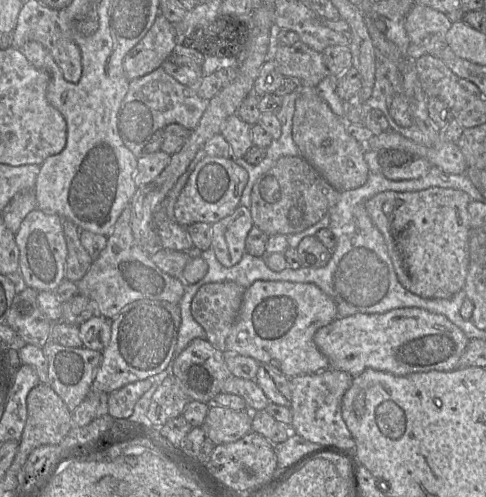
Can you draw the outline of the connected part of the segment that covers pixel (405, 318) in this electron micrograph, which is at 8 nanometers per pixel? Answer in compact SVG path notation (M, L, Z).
M416 307L336 318L318 329L313 339L327 357L329 368L345 371L353 377L368 368L397 376L432 370L452 371L458 368L469 341L446 316Z

